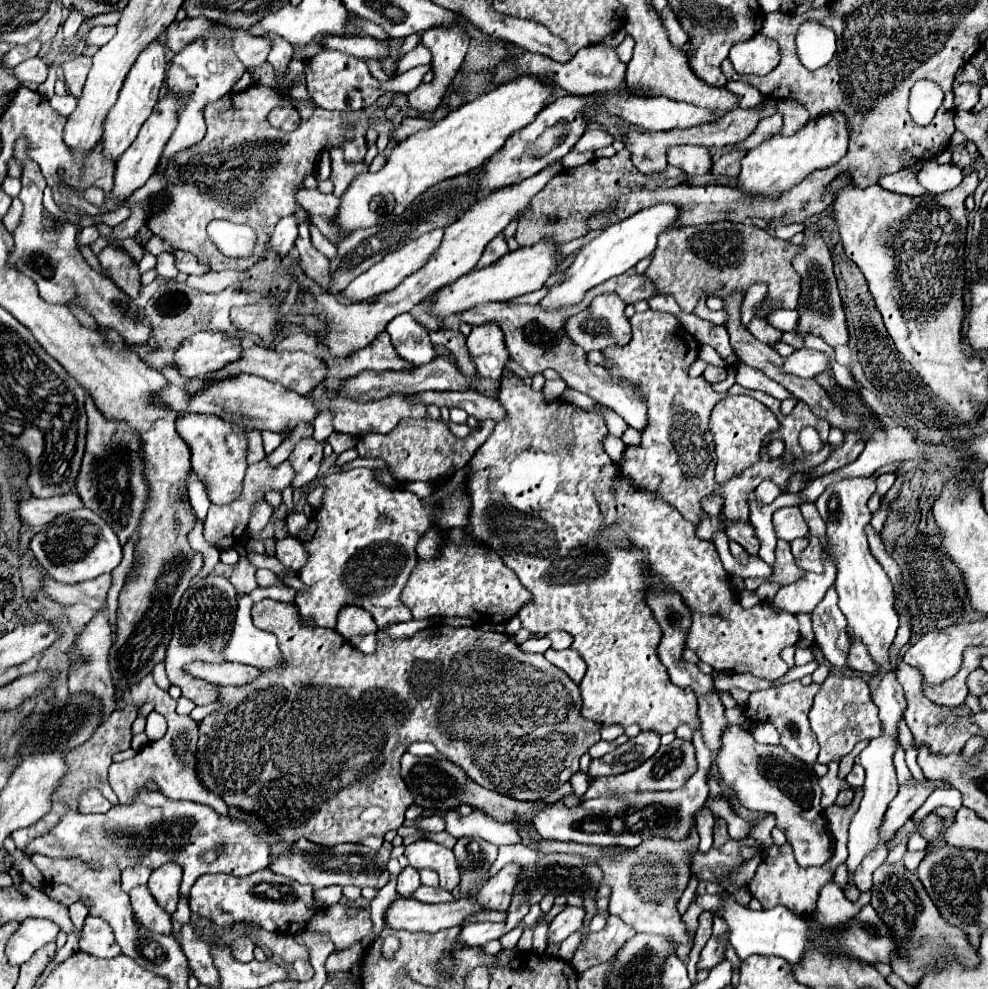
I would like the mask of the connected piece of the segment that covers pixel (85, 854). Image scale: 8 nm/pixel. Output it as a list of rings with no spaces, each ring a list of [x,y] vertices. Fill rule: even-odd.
[[[139,789],[133,803],[115,805],[103,815],[81,815],[77,811],[65,811],[65,815],[49,833],[33,839],[21,851],[25,857],[31,857],[33,853],[41,853],[53,859],[75,857],[97,869],[117,865],[119,871],[135,865],[143,865],[155,871],[157,867],[171,861],[183,869],[179,895],[187,903],[193,883],[207,873],[245,877],[269,865],[269,843],[265,843],[265,833],[257,835],[253,827],[247,827],[245,823],[231,817],[223,819],[211,807],[201,803],[167,799],[163,793],[151,793],[145,789]],[[215,845],[225,845],[219,861],[211,865],[199,861],[199,853]]]

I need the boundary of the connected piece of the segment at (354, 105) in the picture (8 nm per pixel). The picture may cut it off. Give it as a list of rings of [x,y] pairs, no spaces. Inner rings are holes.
[[[329,51],[329,53],[319,53],[311,59],[305,61],[305,81],[307,81],[307,91],[311,95],[311,99],[323,107],[323,109],[337,109],[337,111],[357,111],[357,109],[367,109],[369,105],[373,105],[385,91],[395,93],[409,93],[413,91],[421,79],[423,73],[429,67],[415,67],[411,71],[403,74],[390,77],[388,81],[377,81],[375,77],[369,75],[367,65],[347,53],[341,51]]]

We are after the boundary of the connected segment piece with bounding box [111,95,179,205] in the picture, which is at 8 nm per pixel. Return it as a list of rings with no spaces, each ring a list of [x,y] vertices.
[[[163,95],[159,99],[159,103],[155,105],[153,113],[149,115],[149,119],[145,121],[145,125],[141,127],[135,143],[121,155],[119,163],[115,163],[115,185],[111,189],[111,197],[123,205],[127,203],[127,199],[145,185],[145,181],[155,173],[159,157],[163,153],[163,147],[167,143],[167,139],[171,137],[171,133],[175,131],[175,107],[179,107],[179,99],[175,99],[175,95]]]

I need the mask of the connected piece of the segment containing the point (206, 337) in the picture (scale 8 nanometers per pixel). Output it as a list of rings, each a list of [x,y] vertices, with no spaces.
[[[201,331],[181,341],[171,365],[177,367],[183,377],[193,379],[207,371],[219,371],[219,367],[225,367],[231,359],[239,359],[241,351],[239,339],[219,331]]]

